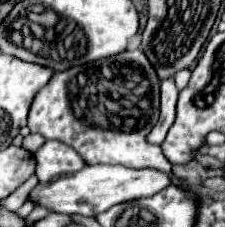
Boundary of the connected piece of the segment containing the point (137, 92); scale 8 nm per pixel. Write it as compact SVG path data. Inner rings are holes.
M138 48L90 64L72 66L66 72L56 72L46 84L46 88L40 88L38 94L34 96L28 114L28 128L32 132L42 132L46 140L60 140L66 146L74 148L82 156L82 160L86 160L86 164L122 164L128 168L154 168L166 172L172 184L180 184L182 180L172 174L170 162L164 158L160 146L152 146L146 140L150 128L158 122L158 116L160 116L160 80L146 54Z

